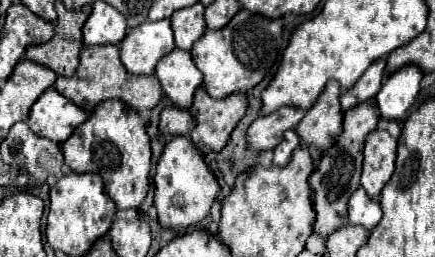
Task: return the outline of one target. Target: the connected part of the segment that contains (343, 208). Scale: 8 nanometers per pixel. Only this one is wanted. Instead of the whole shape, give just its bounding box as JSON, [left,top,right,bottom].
[309,102,381,238]

